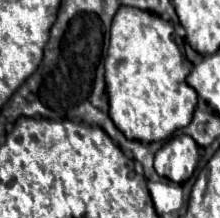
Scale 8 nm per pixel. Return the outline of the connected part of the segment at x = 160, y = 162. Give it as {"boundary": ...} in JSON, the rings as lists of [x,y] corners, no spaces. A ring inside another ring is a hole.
{"boundary":[[[179,135],[169,139],[155,155],[155,171],[157,175],[183,183],[187,181],[199,161],[199,147],[189,135]]]}

